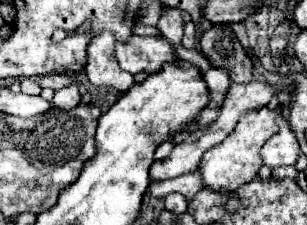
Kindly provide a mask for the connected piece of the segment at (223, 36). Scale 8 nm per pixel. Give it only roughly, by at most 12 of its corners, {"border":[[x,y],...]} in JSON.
{"border":[[228,24],[200,36],[212,66],[230,68],[236,84],[252,82],[252,60]]}

